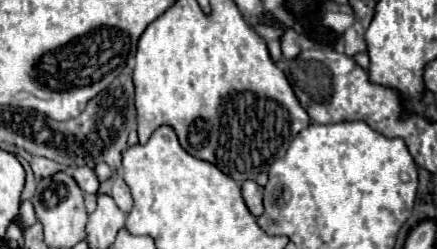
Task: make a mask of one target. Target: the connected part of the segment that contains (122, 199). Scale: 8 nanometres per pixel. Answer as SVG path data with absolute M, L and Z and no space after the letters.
M117 176L117 178L113 180L111 196L113 196L113 200L117 202L117 206L119 206L125 214L129 214L129 212L131 212L133 198L131 198L131 192L129 192L129 188L127 188L127 184L123 182L123 178L121 178L121 176Z

